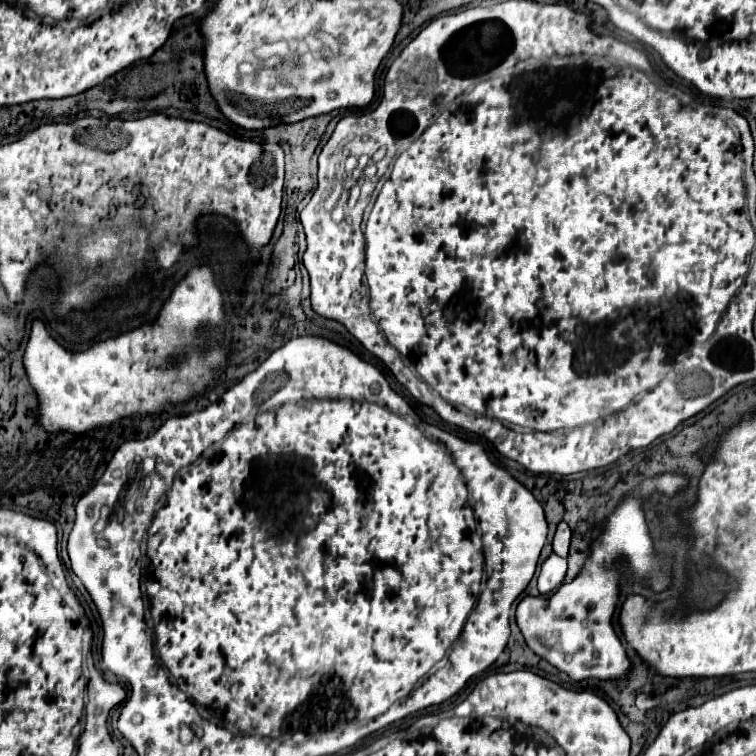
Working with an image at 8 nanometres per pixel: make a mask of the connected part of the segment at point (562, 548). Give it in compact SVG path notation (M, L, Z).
M560 521L558 523L558 529L556 529L556 535L554 535L554 553L560 555L560 557L568 557L568 549L570 549L570 537L572 537L572 531L568 527L566 521Z

